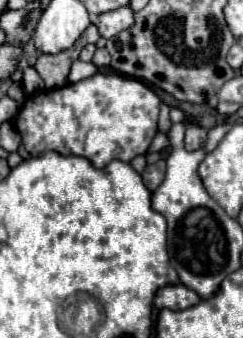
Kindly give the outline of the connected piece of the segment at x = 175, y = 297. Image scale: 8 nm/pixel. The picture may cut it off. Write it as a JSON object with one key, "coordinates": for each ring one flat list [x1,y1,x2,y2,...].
{"coordinates":[[178,284,178,286,166,286,162,290,158,290,156,298,154,298,154,306,158,310,186,310,190,306,196,306,200,302,200,296,186,288,184,284]]}

